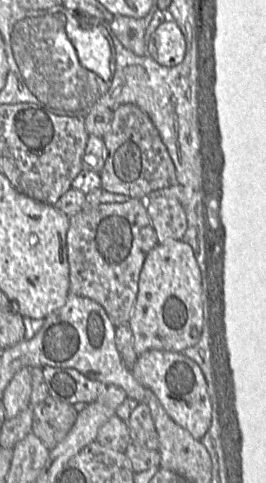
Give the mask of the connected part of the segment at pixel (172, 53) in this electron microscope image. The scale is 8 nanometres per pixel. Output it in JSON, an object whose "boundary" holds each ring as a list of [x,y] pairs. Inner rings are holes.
{"boundary":[[[173,19],[165,20],[151,34],[146,46],[146,55],[159,65],[172,67],[182,62],[186,41]]]}

